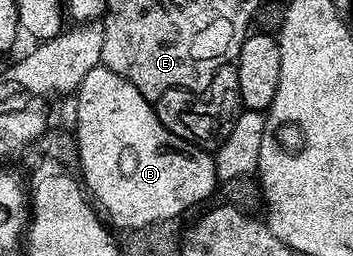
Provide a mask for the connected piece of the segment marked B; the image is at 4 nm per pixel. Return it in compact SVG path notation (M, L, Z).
M103 65L90 69L75 98L78 117L74 134L80 147L79 170L84 171L82 183L113 228L133 231L151 223L175 220L176 215L211 197L212 190L218 186L215 158L205 148L170 133L170 129L158 121L155 106L144 99L126 77L118 77L118 73Z

